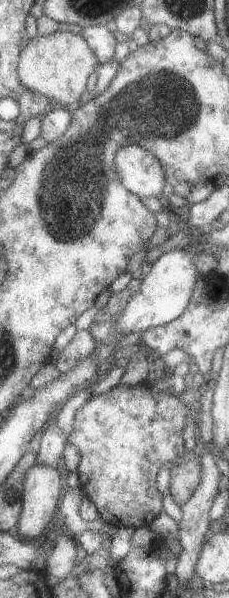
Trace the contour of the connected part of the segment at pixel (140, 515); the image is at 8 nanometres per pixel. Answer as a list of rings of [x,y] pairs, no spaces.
[[[140,382],[134,386],[120,384],[100,396],[92,396],[92,400],[76,414],[74,430],[70,436],[70,444],[76,446],[80,452],[80,464],[76,472],[86,490],[86,498],[96,504],[104,522],[132,530],[150,528],[164,506],[164,496],[156,488],[160,468],[166,464],[178,464],[188,458],[186,428],[192,412],[194,406],[186,398],[174,394],[172,390],[156,392],[154,386],[150,386],[148,382]]]

